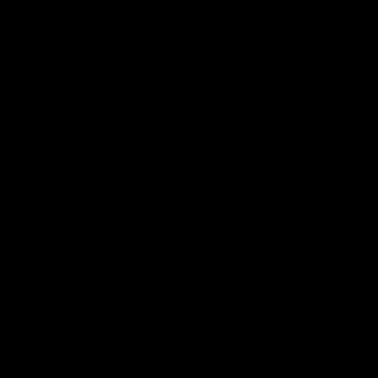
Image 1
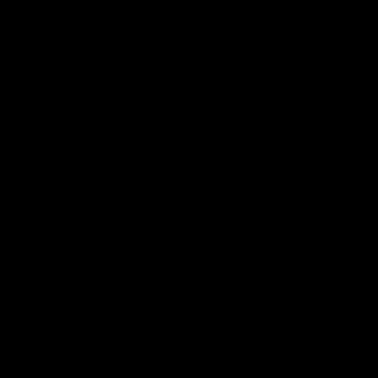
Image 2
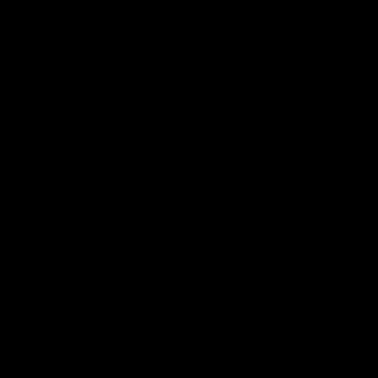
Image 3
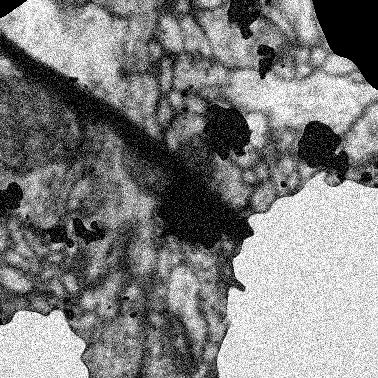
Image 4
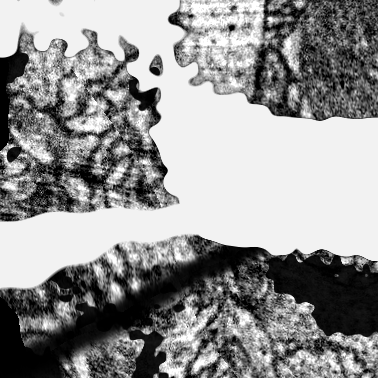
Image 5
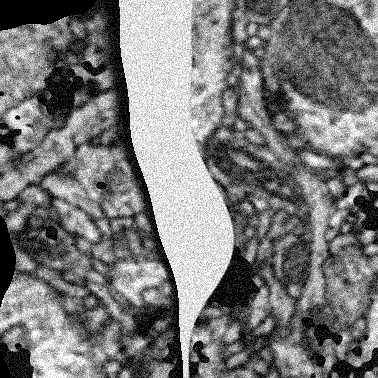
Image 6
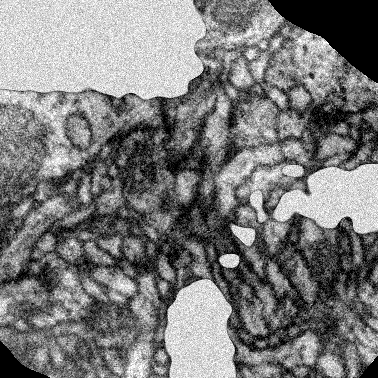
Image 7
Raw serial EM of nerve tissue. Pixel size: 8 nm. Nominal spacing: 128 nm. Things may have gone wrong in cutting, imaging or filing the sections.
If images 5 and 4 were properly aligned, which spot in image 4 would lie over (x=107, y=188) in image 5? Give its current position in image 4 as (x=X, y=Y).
(x=241, y=167)

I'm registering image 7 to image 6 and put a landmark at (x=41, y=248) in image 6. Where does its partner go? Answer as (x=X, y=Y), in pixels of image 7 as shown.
(x=323, y=277)

